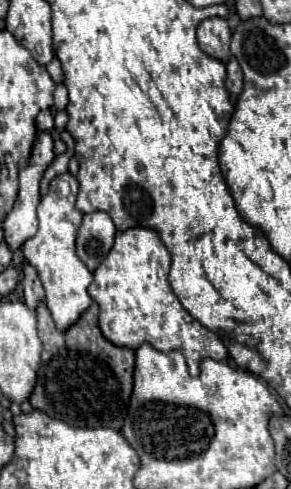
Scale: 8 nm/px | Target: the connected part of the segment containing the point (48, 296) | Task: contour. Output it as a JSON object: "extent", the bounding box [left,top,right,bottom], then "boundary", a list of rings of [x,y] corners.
{"extent":[23,172,93,330],"boundary":[[[71,172],[59,174],[51,180],[47,196],[37,206],[39,228],[35,236],[25,240],[23,256],[29,264],[33,264],[39,272],[39,278],[45,288],[45,302],[53,314],[57,328],[67,330],[91,304],[91,296],[87,292],[93,274],[85,268],[85,264],[75,254],[75,236],[81,224],[83,214],[75,208],[75,196],[79,190],[79,182]]]}

